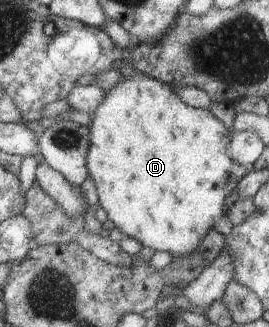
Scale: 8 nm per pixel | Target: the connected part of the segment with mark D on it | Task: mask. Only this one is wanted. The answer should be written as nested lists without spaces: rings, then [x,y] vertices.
[[[135,72],[132,76],[123,76],[123,80],[119,80],[109,92],[105,90],[103,100],[90,116],[91,124],[88,127],[91,146],[87,150],[87,170],[96,186],[100,207],[105,209],[109,220],[119,228],[123,235],[135,238],[145,248],[151,248],[155,252],[157,250],[169,252],[174,258],[193,254],[199,248],[201,240],[214,228],[215,222],[226,213],[225,198],[235,190],[239,180],[249,171],[248,167],[233,162],[233,158],[229,156],[229,142],[231,142],[232,133],[211,111],[191,107],[181,100],[171,85],[148,74],[143,74],[143,72]]]

